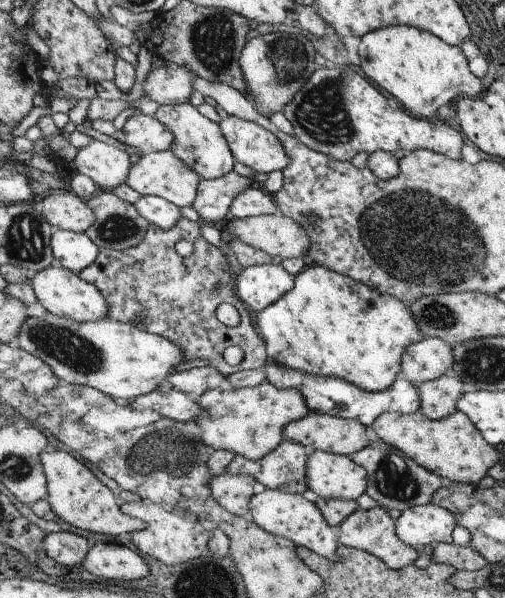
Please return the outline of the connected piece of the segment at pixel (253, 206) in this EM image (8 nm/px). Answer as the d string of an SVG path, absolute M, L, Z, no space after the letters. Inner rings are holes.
M259 185L247 187L243 193L235 195L229 207L229 213L233 219L269 215L276 212L278 209L276 203L273 202L272 195L264 193Z

